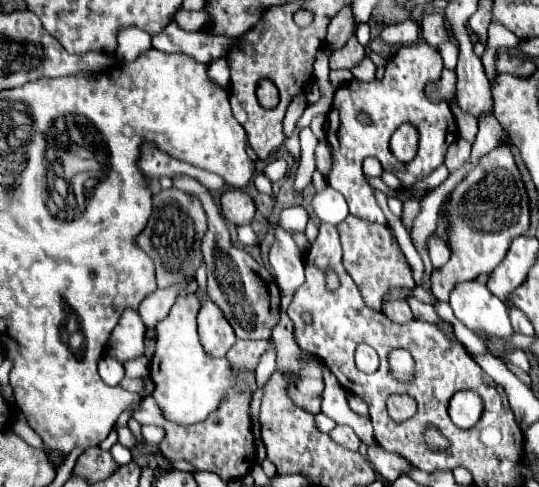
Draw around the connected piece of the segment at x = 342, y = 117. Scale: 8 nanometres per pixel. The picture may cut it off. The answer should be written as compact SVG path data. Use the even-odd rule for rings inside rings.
M416 42L416 44L396 48L396 52L386 64L384 80L372 80L372 82L352 80L348 86L342 86L336 90L334 104L328 114L326 140L332 150L332 166L326 176L326 182L328 186L338 190L346 198L352 216L370 220L376 224L386 224L386 218L375 199L374 190L369 189L365 177L361 177L362 160L366 156L378 158L382 162L382 168L386 172L396 174L402 180L402 184L414 184L444 164L448 146L458 138L456 120L446 104L434 104L424 94L424 86L430 80L438 80L442 68L444 66L442 66L440 54L426 42ZM362 112L370 118L368 124L360 124L358 114ZM332 116L336 116L338 120L332 120ZM404 122L410 122L418 128L420 146L412 162L398 164L398 160L392 156L388 148L388 142L390 142L392 132Z

